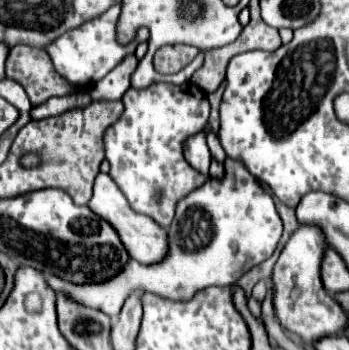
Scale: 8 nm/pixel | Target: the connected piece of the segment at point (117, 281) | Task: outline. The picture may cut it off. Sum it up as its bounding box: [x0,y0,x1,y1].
[47,157,282,317]

